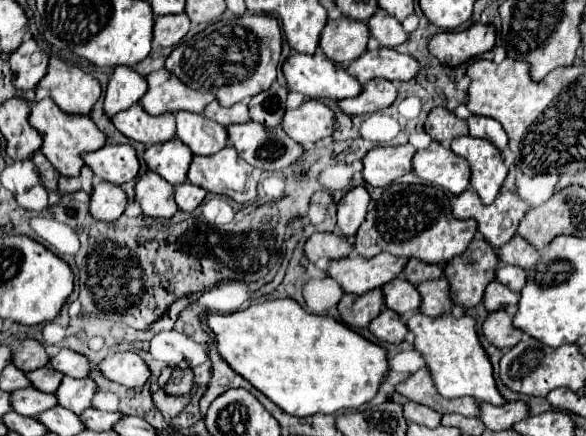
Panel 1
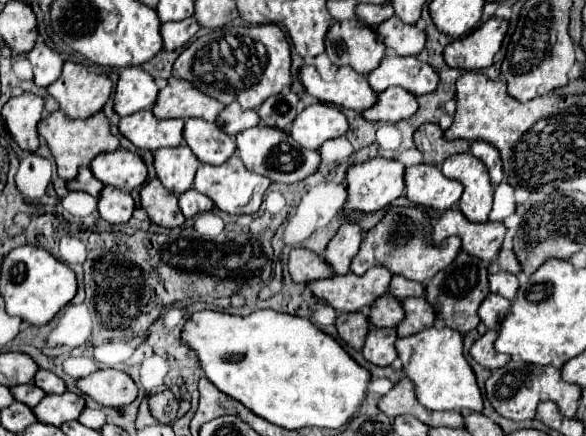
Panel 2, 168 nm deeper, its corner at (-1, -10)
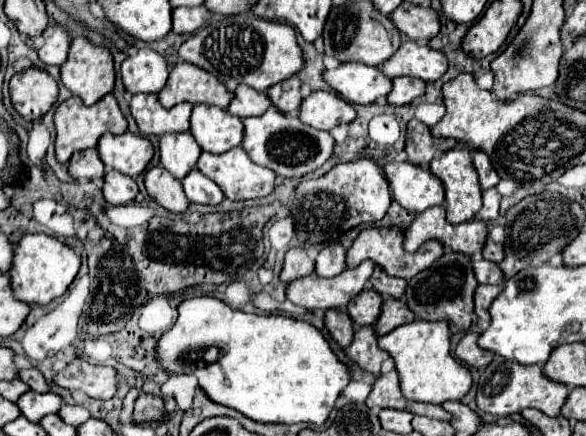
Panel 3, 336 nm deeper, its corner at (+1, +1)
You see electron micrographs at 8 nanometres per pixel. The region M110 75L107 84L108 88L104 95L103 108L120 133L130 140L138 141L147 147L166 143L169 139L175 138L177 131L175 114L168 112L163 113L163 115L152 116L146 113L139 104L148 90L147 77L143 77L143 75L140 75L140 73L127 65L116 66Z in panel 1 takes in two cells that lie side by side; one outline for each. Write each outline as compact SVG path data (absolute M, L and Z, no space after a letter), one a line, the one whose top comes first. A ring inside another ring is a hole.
M127 65L116 66L110 75L103 102L108 118L139 103L148 90L147 77Z
M139 103L116 113L111 121L125 137L147 147L166 143L175 138L177 131L175 114L168 112L152 116L146 113Z

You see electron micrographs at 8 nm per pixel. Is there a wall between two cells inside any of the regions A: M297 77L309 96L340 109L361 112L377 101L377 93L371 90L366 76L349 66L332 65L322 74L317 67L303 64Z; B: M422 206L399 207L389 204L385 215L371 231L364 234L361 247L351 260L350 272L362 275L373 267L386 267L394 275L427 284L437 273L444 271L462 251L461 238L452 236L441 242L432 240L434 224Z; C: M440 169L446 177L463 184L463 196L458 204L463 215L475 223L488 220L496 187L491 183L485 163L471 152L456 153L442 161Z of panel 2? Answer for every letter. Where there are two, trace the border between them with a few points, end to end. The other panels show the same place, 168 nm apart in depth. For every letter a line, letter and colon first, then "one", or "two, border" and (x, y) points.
A: one
B: one
C: one

